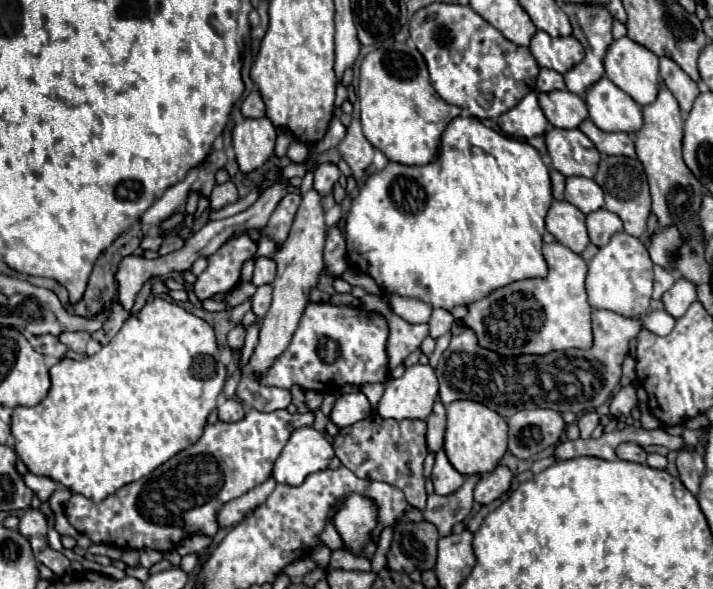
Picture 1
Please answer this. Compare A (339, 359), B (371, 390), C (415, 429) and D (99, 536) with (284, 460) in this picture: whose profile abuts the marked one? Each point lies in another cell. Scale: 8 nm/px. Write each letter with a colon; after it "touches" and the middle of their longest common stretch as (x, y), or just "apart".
A: apart
B: apart
C: touches (333, 448)
D: touches (285, 444)

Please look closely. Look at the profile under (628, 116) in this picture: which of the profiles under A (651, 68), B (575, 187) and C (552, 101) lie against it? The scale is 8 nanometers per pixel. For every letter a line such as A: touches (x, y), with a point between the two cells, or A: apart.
A: touches (623, 91)
B: apart
C: touches (587, 106)

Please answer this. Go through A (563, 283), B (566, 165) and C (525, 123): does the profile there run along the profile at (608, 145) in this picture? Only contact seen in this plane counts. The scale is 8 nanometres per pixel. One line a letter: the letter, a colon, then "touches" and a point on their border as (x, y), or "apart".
A: apart
B: touches (591, 141)
C: apart

